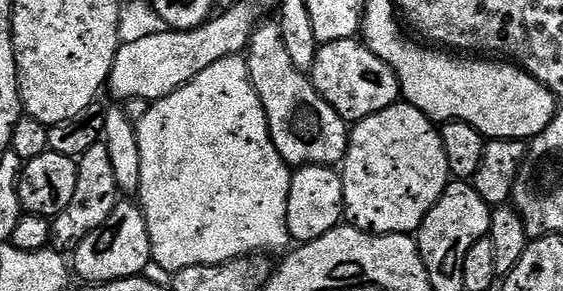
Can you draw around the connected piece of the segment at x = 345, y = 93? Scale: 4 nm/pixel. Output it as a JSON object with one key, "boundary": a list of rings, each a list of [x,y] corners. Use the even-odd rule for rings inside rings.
{"boundary":[[[359,38],[321,44],[309,75],[317,94],[348,122],[369,118],[401,100],[397,74]]]}

